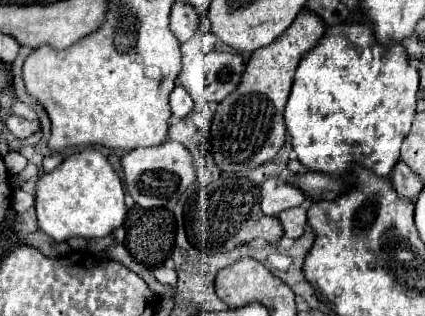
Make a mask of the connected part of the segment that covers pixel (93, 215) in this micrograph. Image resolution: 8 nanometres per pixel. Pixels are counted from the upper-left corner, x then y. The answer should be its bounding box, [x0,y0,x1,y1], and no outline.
[36,148,128,242]

